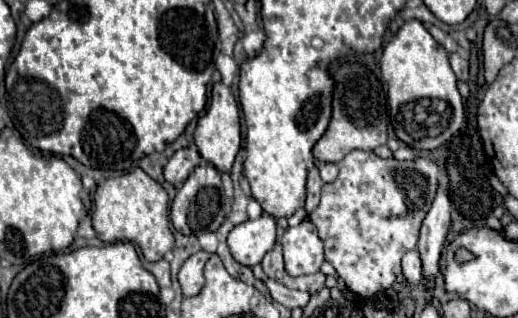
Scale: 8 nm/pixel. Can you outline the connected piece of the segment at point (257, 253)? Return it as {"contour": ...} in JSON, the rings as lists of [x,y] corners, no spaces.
{"contour":[[[261,215],[259,219],[233,227],[227,245],[237,263],[247,267],[261,263],[265,253],[275,245],[275,219],[271,215]]]}

